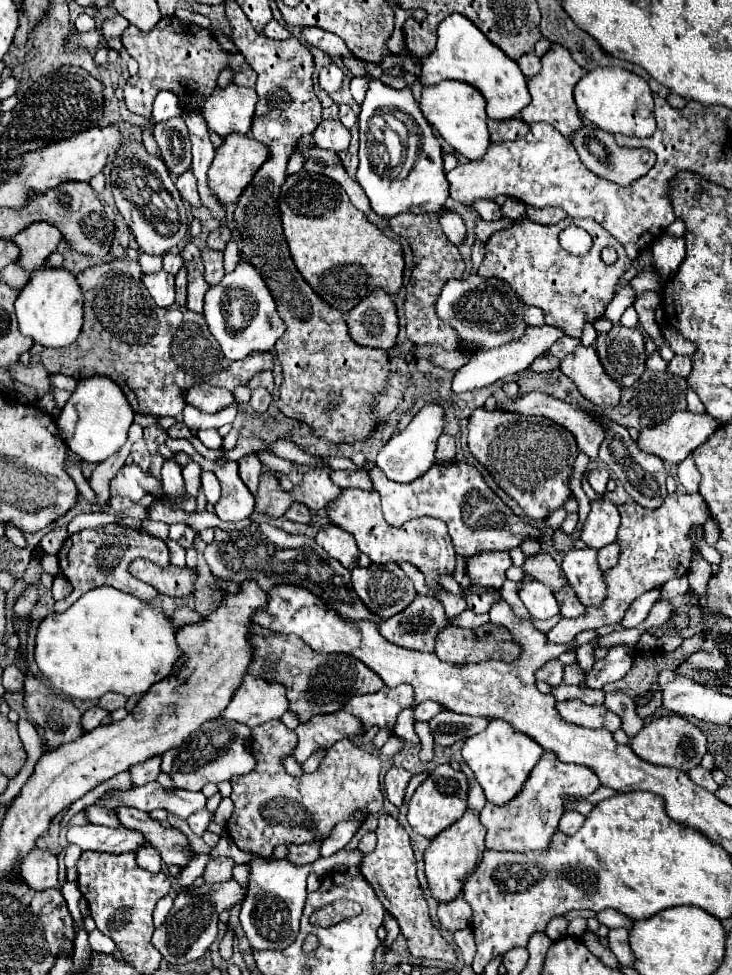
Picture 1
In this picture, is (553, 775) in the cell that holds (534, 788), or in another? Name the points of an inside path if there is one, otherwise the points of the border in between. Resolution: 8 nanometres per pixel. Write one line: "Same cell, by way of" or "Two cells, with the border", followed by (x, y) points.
Same cell, by way of (542, 775)

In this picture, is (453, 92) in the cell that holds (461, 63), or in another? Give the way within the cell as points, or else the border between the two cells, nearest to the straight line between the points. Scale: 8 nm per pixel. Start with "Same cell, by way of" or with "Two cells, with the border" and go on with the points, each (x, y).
Two cells, with the border (424, 86), (438, 85), (440, 82), (446, 80), (455, 80), (456, 82), (463, 82), (472, 85), (485, 98), (485, 111), (488, 119)

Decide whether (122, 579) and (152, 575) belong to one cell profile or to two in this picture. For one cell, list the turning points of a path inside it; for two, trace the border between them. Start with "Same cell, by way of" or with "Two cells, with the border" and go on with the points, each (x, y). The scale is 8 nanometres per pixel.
Two cells, with the border (160, 596), (160, 593), (154, 587), (133, 577), (129, 567), (132, 562), (140, 558), (148, 559), (158, 566), (170, 566)

